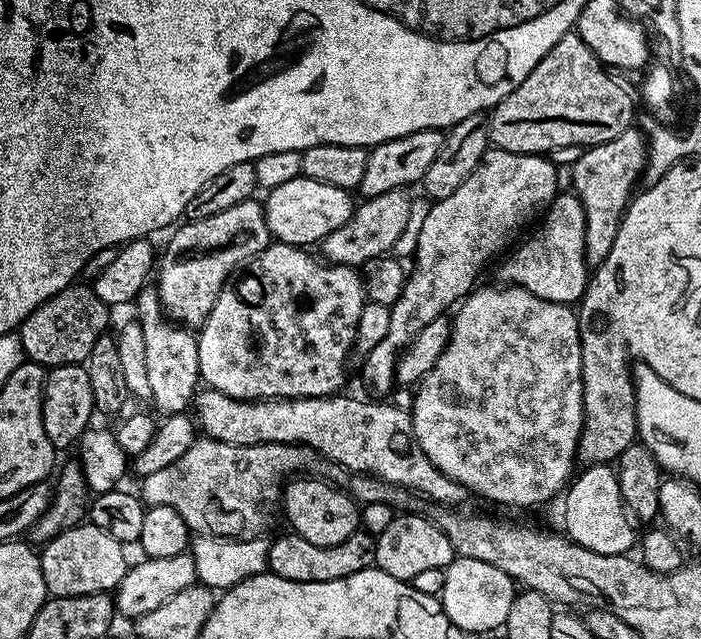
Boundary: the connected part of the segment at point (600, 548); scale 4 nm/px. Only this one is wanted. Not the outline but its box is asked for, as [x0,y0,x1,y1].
[564,464,638,556]

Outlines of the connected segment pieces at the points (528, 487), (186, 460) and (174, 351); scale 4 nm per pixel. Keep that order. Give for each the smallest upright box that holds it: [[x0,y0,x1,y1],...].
[[410,286,584,508],[139,438,318,538],[139,311,201,414]]

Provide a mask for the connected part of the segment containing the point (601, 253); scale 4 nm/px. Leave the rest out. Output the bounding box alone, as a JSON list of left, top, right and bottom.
[570,127,650,266]

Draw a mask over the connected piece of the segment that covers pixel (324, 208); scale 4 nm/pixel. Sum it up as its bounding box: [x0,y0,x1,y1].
[263,175,353,246]

